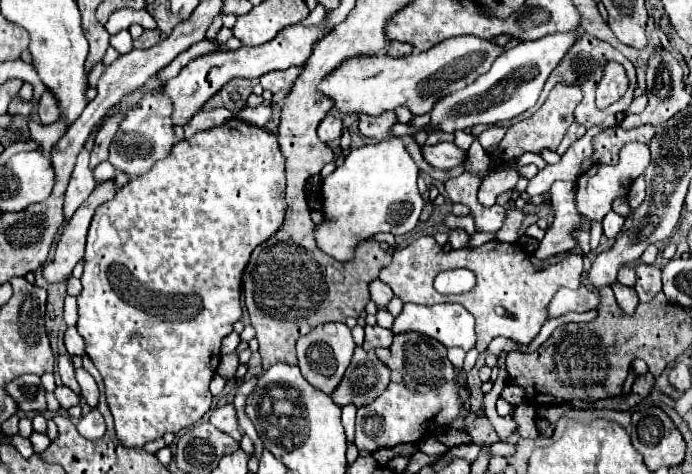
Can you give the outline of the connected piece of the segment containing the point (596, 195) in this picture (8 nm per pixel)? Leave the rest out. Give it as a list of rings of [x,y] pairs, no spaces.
[[[640,142],[626,144],[620,150],[620,162],[616,166],[594,164],[590,170],[580,174],[580,178],[576,180],[576,208],[578,208],[578,212],[590,220],[602,220],[612,210],[612,202],[616,198],[624,198],[628,194],[630,184],[646,170],[648,164],[650,164],[650,150],[648,150],[648,145],[640,144]]]

